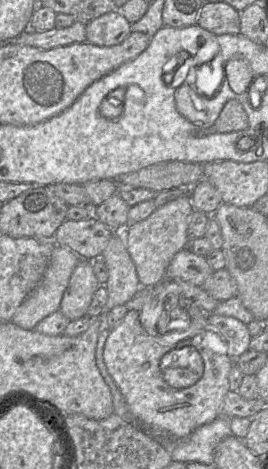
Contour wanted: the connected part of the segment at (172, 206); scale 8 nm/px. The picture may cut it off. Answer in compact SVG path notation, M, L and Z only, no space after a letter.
M186 193L121 231L142 288L152 288L166 279L166 269L172 258L187 246L188 220L194 210L190 193Z

